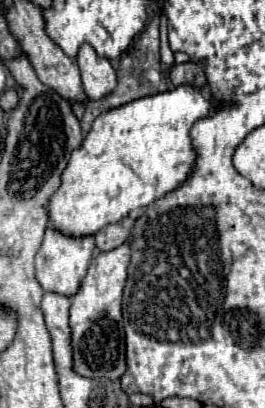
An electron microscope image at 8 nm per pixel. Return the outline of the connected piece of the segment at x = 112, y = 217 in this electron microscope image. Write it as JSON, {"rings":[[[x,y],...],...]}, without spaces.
{"rings":[[[180,85],[172,91],[148,95],[138,101],[130,101],[130,105],[112,109],[110,113],[102,113],[92,123],[82,147],[70,155],[68,165],[60,175],[60,187],[46,203],[50,227],[70,237],[94,235],[108,223],[118,223],[124,219],[132,209],[150,205],[154,199],[174,191],[190,175],[190,169],[194,169],[190,127],[196,119],[208,117],[210,109],[212,105],[204,91],[190,85]]]}

